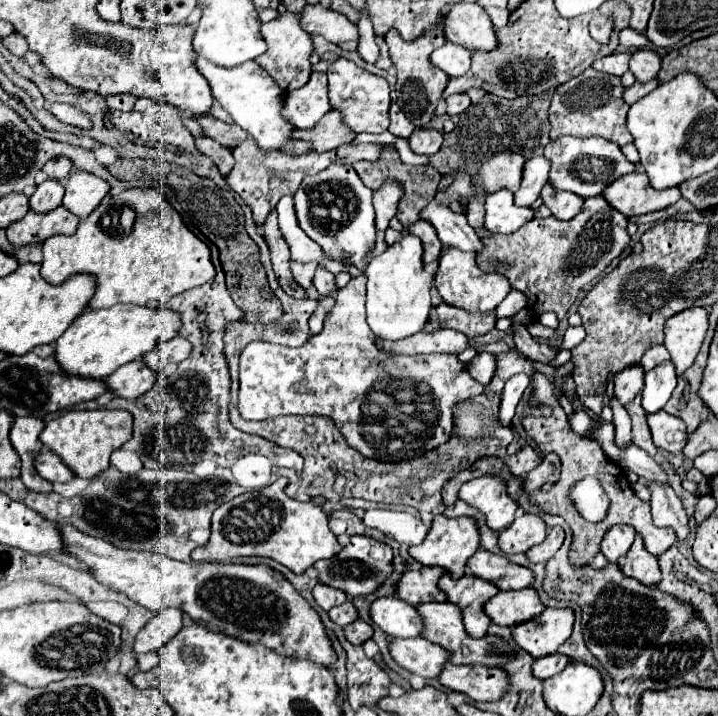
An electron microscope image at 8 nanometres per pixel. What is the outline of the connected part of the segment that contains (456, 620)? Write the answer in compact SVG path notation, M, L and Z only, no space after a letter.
M423 603L417 607L421 619L423 619L423 631L421 637L425 637L427 641L445 647L451 653L451 663L455 665L473 665L473 663L481 663L487 667L503 667L511 655L507 655L507 643L499 637L481 637L481 639L473 639L465 633L463 627L463 619L461 619L461 609L453 603Z

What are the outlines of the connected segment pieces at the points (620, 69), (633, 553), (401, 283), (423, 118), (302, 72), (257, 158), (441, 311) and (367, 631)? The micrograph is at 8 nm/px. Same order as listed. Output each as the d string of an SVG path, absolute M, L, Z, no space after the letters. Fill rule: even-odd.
M619 51L619 53L613 53L613 55L609 55L609 57L597 59L597 61L593 63L593 69L595 69L595 71L601 71L601 73L611 73L611 75L621 77L621 75L627 71L627 67L629 67L629 57L631 57L631 53Z
M639 535L635 537L635 543L629 549L629 553L627 553L625 561L623 561L621 571L627 577L639 579L639 583L643 583L647 587L655 587L659 583L659 579L661 579L657 557L647 553L647 549L643 545L643 539Z
M403 231L403 239L389 247L385 253L379 253L371 259L367 275L367 323L371 331L389 341L399 341L419 333L431 311L431 283L433 277L425 273L421 261L421 241L415 235Z
M441 21L437 23L437 27L433 31L415 39L413 43L403 41L397 31L391 31L387 35L385 43L389 47L391 61L397 69L397 85L395 85L397 103L399 103L399 107L403 107L403 113L407 115L407 119L411 119L411 123L415 127L427 127L427 123L431 121L431 117L435 113L437 103L441 101L443 89L447 85L447 75L429 63L431 51L435 51L435 47L441 47L445 43L445 37L443 37L443 31L441 31Z
M283 13L283 15L279 15L279 19L263 23L261 35L267 41L269 49L263 55L259 55L259 59L255 59L255 61L275 79L275 83L279 83L279 87L283 87L285 93L303 87L313 71L311 63L309 63L309 55L313 53L313 43L311 43L311 35L307 31L303 31L303 27L299 23L299 15Z
M245 139L243 143L239 143L239 147L233 149L235 167L225 177L225 181L251 207L253 221L257 227L261 227L265 223L267 215L275 209L277 201L283 195L295 195L295 191L299 189L299 183L305 175L315 175L315 173L327 169L331 163L353 165L361 159L377 161L377 157L381 155L381 149L383 149L383 145L371 143L371 145L343 145L333 151L327 151L327 153L291 155L291 153L279 153L279 151L259 151L259 145L253 139Z
M441 303L435 307L435 313L439 315L439 321L443 327L455 329L455 331L467 335L469 339L485 335L495 327L495 311L491 311L489 315L471 315L463 309Z
M361 619L353 621L343 631L345 631L345 639L349 639L349 643L353 643L353 645L363 645L373 635L373 627L367 625L367 623L363 623Z

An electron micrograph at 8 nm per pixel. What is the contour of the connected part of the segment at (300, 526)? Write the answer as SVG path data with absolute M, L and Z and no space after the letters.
M279 477L273 485L235 497L215 509L211 537L207 545L193 551L193 561L229 561L235 557L269 557L293 573L303 573L319 559L337 555L341 545L329 529L329 519L317 503L301 503L285 495L287 479Z

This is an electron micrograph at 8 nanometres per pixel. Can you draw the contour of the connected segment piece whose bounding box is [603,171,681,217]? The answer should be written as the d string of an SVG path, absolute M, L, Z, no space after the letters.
M635 171L607 185L603 191L603 197L607 199L607 203L611 203L611 207L621 211L623 215L635 217L635 215L651 213L657 209L665 209L667 205L673 205L681 197L681 193L677 187L657 191L649 185L649 179L645 173Z

